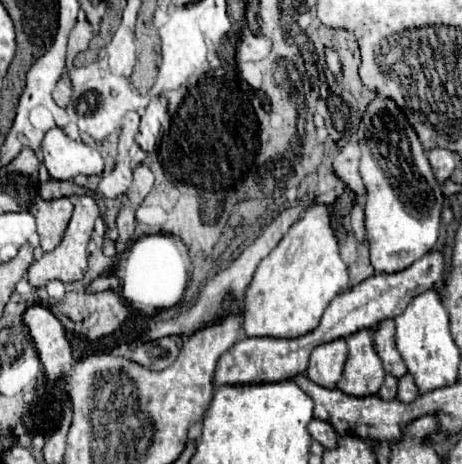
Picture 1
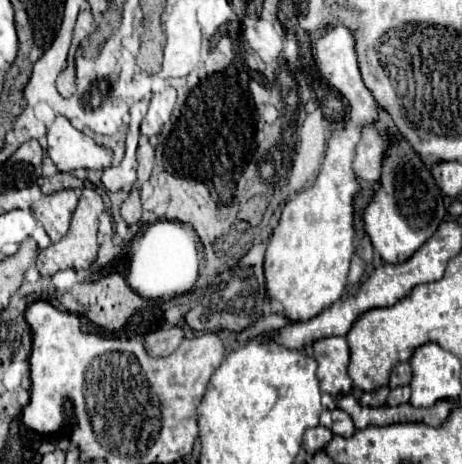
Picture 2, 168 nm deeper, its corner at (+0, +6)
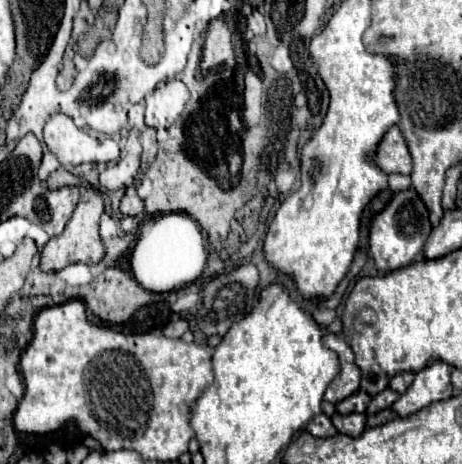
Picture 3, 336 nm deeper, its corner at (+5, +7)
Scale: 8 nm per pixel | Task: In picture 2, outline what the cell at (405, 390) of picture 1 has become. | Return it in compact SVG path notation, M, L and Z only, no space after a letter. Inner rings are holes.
M403 385L403 387L395 387L389 397L387 397L387 405L403 405L411 399L411 387L409 385Z

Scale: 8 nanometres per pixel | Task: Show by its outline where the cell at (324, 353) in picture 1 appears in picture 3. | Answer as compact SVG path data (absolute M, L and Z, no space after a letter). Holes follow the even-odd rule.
M328 334L324 338L324 344L328 348L332 348L334 352L338 352L340 356L340 374L330 382L324 398L332 404L348 398L350 394L358 392L358 384L360 384L360 368L354 362L354 352L352 348L344 342L344 338Z

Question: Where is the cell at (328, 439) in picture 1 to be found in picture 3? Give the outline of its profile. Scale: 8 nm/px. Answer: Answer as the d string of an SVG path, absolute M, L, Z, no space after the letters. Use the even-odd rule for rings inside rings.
M334 414L332 422L340 434L348 434L352 438L358 438L366 428L366 414L346 414L346 416Z

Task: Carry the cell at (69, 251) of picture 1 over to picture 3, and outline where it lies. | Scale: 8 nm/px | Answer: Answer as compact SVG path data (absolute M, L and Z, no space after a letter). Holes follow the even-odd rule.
M92 188L82 190L82 198L70 218L70 222L66 224L64 232L60 236L54 236L48 240L48 244L42 248L42 258L40 258L40 270L44 272L58 272L68 264L74 262L84 262L84 264L98 264L104 258L104 244L100 240L98 234L98 224L100 224L100 216L104 212L104 202L100 198L98 192L94 192Z

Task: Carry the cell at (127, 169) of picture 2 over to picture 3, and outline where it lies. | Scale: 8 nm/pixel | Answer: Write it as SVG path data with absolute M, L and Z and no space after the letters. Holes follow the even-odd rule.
M138 128L130 130L124 154L120 156L120 160L114 166L108 166L102 174L100 174L100 184L106 190L118 190L124 186L134 184L134 176L140 170L140 154L142 154L142 146L138 142Z

